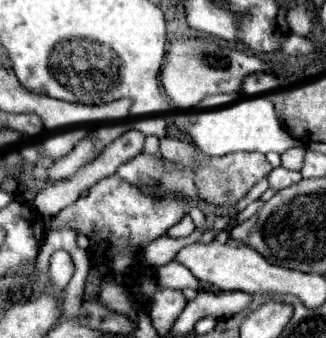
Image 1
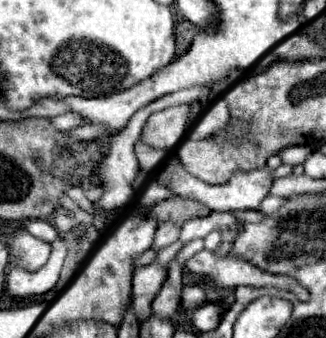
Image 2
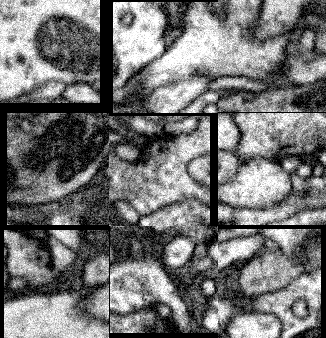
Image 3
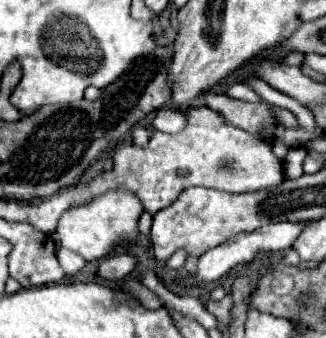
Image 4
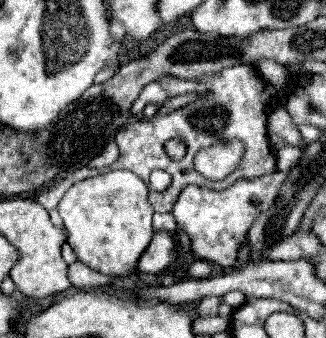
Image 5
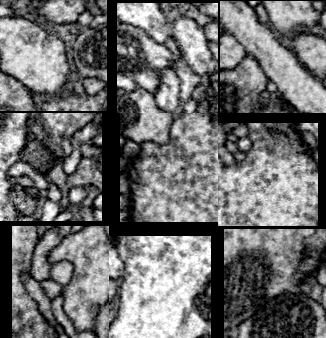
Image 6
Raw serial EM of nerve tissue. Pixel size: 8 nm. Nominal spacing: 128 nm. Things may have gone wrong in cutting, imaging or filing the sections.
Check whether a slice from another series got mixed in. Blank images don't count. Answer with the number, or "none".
6

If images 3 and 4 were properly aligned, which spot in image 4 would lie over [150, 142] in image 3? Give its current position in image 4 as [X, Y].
[158, 139]

